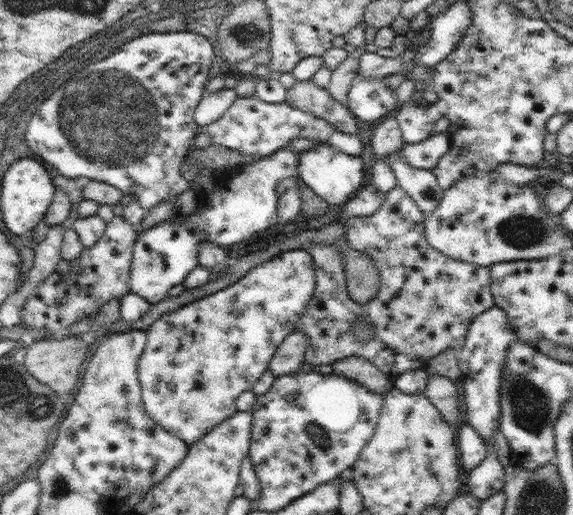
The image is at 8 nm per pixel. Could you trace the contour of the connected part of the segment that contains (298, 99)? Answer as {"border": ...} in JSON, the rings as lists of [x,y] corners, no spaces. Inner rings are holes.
{"border":[[[313,79],[295,81],[293,87],[286,89],[286,102],[304,112],[328,120],[340,131],[357,134],[357,118],[344,105],[333,98],[327,88],[322,88]]]}

